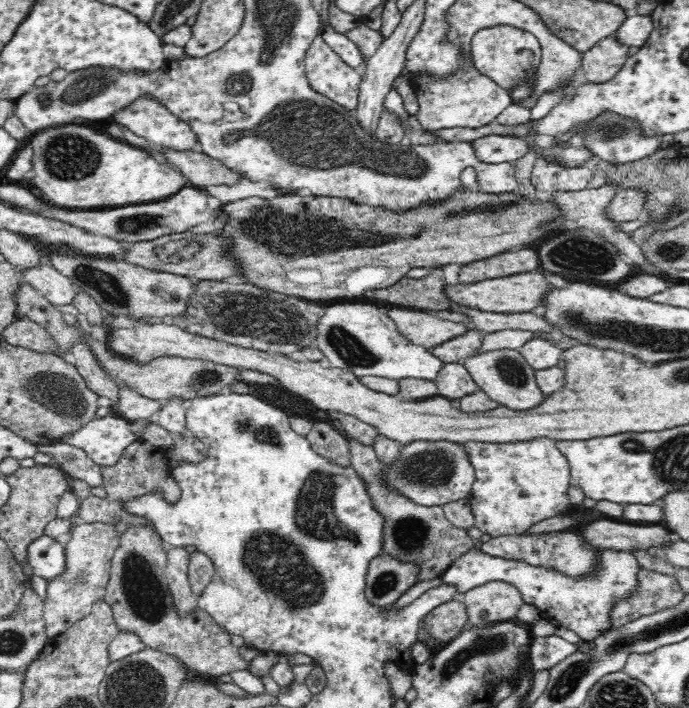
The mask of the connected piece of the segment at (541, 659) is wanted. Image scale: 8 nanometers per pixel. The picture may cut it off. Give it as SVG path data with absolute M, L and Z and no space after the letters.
M534 635L528 648L531 674L538 674L542 670L549 671L576 651L578 650L574 645L557 635L544 637Z

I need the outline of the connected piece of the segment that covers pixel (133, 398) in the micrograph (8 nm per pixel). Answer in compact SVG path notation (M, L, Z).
M120 387L120 390L119 411L123 413L122 418L131 424L143 419L155 419L156 414L163 410L161 401L144 398L126 387Z

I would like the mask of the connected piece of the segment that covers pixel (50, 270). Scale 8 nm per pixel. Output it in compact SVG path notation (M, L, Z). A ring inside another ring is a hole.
M47 261L41 263L40 266L36 266L36 268L22 270L21 278L22 281L36 287L38 292L57 308L72 304L76 294L80 291L73 281L56 270Z

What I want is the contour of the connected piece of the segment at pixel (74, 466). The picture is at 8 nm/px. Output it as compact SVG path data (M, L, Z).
M60 442L39 445L40 452L53 454L53 462L69 477L84 480L91 489L104 488L103 466L88 456L87 452Z

